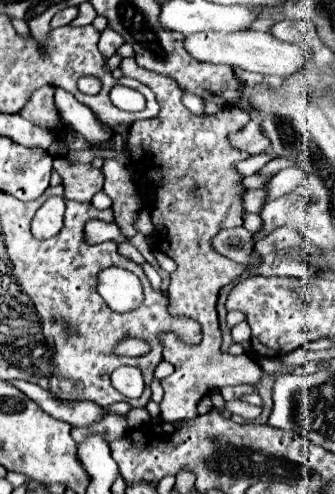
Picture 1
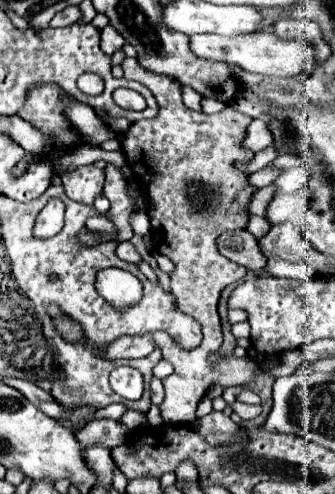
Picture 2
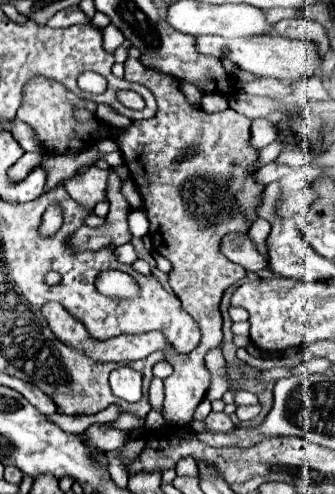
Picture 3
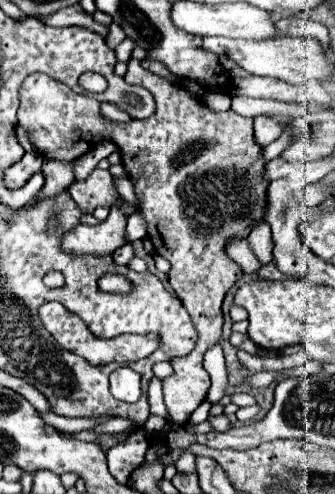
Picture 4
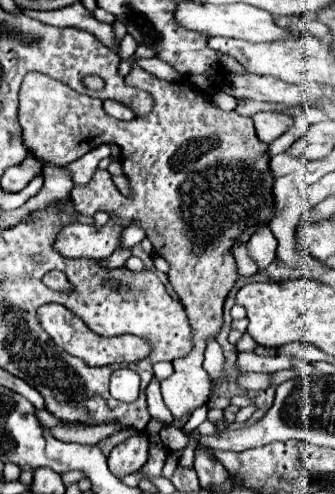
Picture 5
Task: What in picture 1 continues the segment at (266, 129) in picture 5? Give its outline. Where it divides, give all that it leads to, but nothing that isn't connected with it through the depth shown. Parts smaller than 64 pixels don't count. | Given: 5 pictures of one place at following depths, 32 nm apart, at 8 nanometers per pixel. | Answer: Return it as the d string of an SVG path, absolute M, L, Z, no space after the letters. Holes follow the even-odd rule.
M252 118L240 132L234 132L228 136L230 144L240 150L240 152L246 152L250 156L256 156L256 154L262 154L268 150L270 142L268 138L264 138L260 132L258 132L258 120Z

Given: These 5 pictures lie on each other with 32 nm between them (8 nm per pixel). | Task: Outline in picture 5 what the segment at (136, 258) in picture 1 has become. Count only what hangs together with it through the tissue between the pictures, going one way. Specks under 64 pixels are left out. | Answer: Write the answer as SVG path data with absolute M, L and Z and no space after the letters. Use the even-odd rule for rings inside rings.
M120 248L120 250L116 250L110 258L106 258L108 260L108 268L116 268L116 266L124 266L126 264L126 260L132 256L132 250L130 248Z

